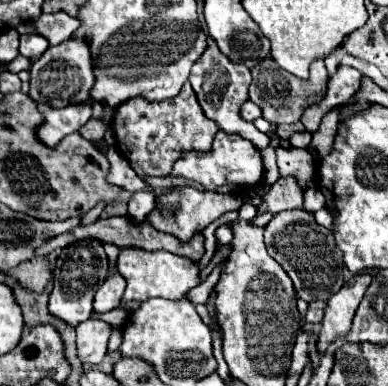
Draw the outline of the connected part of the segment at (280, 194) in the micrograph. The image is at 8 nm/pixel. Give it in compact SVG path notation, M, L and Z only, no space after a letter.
M280 178L262 196L258 214L278 214L280 210L292 208L302 208L302 190L298 188L294 178Z

